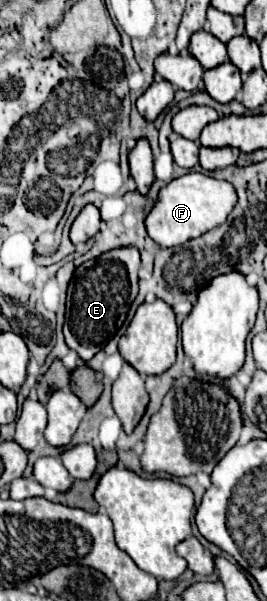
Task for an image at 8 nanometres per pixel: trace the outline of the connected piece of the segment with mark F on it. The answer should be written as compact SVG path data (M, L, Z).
M188 172L160 188L156 204L146 216L146 230L150 238L164 248L180 246L188 242L190 238L196 238L220 226L230 214L230 210L234 208L234 204L236 204L236 192L232 184L228 184L226 180L216 180L212 176L198 174L198 172Z

